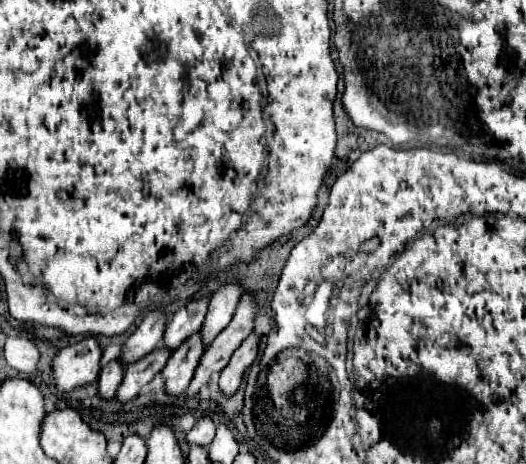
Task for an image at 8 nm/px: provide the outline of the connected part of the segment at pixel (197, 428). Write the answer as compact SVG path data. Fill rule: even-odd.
M204 416L204 418L200 418L200 420L194 424L194 428L186 434L186 440L188 440L190 446L208 448L210 442L212 442L212 438L214 438L214 434L216 434L214 422L212 422L208 416Z

